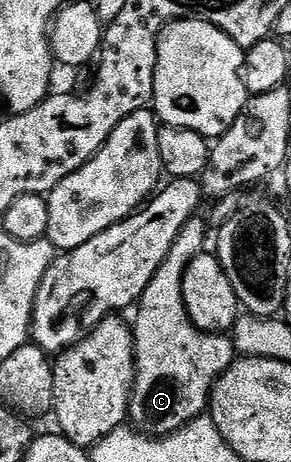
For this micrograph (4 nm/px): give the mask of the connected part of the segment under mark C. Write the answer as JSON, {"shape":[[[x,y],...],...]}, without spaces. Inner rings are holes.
{"shape":[[[201,216],[193,217],[176,235],[176,243],[172,243],[172,251],[156,267],[156,275],[152,275],[152,283],[144,287],[144,295],[138,301],[136,312],[132,317],[134,331],[134,362],[136,363],[136,375],[134,376],[134,390],[130,396],[130,412],[128,421],[133,428],[147,437],[167,437],[177,429],[183,429],[190,421],[203,416],[207,412],[210,403],[210,392],[220,379],[220,375],[236,359],[236,350],[233,340],[225,333],[206,333],[197,329],[184,307],[184,271],[192,259],[196,259],[199,253],[207,248],[206,225]]]}

